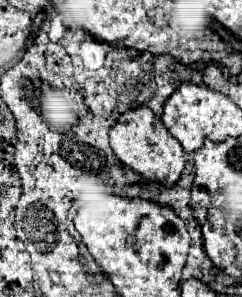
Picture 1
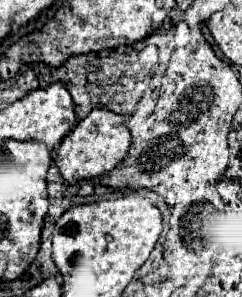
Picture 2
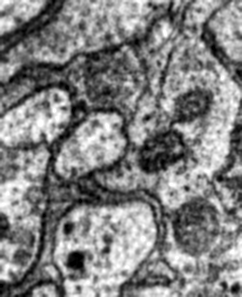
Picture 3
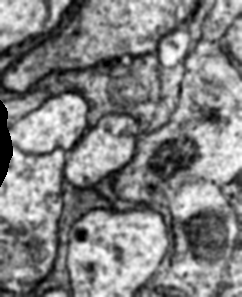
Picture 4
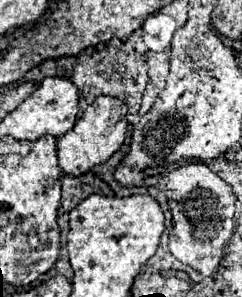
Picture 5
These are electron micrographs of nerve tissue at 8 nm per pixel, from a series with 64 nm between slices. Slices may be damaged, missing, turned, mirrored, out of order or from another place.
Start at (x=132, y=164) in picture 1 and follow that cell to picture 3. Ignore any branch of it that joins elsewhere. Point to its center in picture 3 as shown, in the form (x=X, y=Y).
(x=97, y=144)

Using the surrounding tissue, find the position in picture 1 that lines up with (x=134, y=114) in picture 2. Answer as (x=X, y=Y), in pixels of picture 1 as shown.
(x=107, y=114)

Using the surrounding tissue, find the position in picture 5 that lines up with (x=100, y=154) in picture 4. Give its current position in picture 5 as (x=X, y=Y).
(x=94, y=139)

